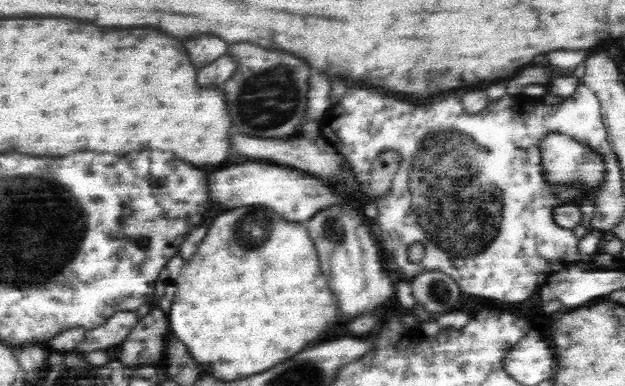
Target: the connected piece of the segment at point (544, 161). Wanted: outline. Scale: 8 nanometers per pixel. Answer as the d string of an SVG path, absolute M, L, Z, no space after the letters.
M557 133L541 139L541 166L547 182L581 183L587 190L596 190L604 175L602 158L597 153Z

